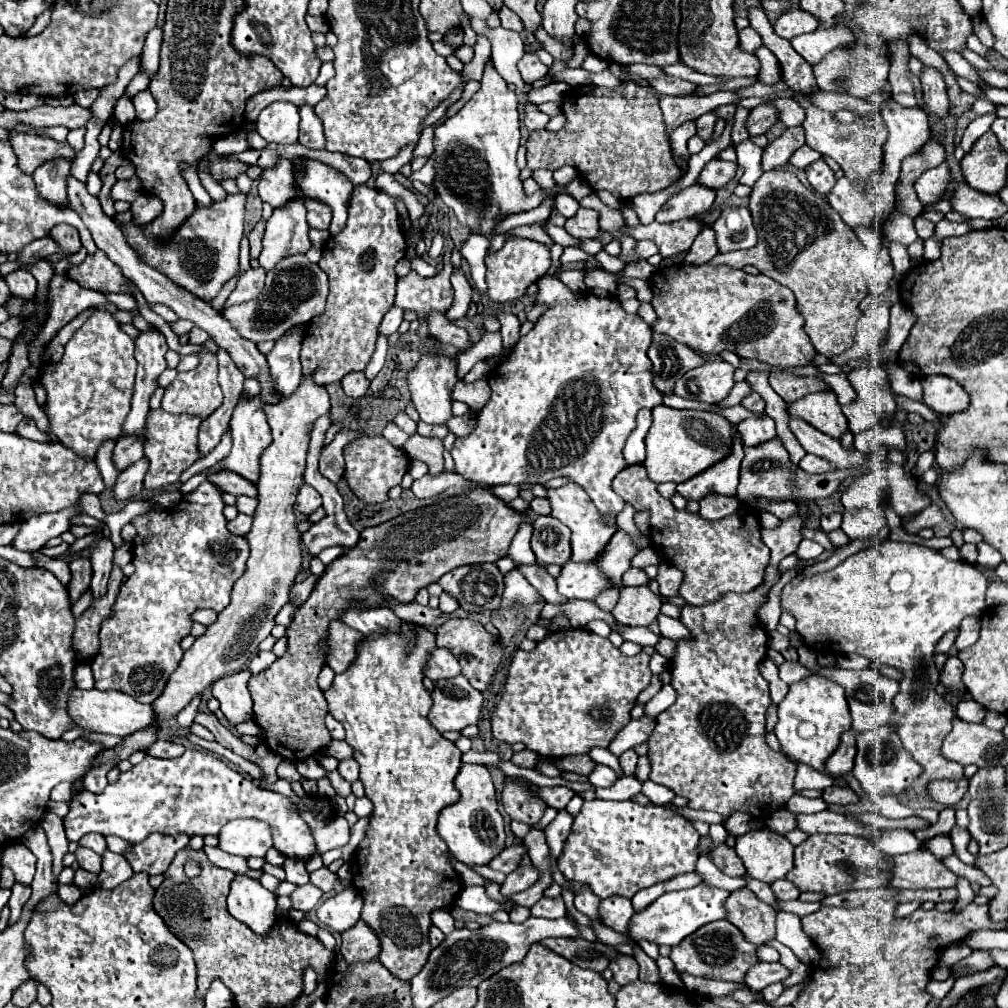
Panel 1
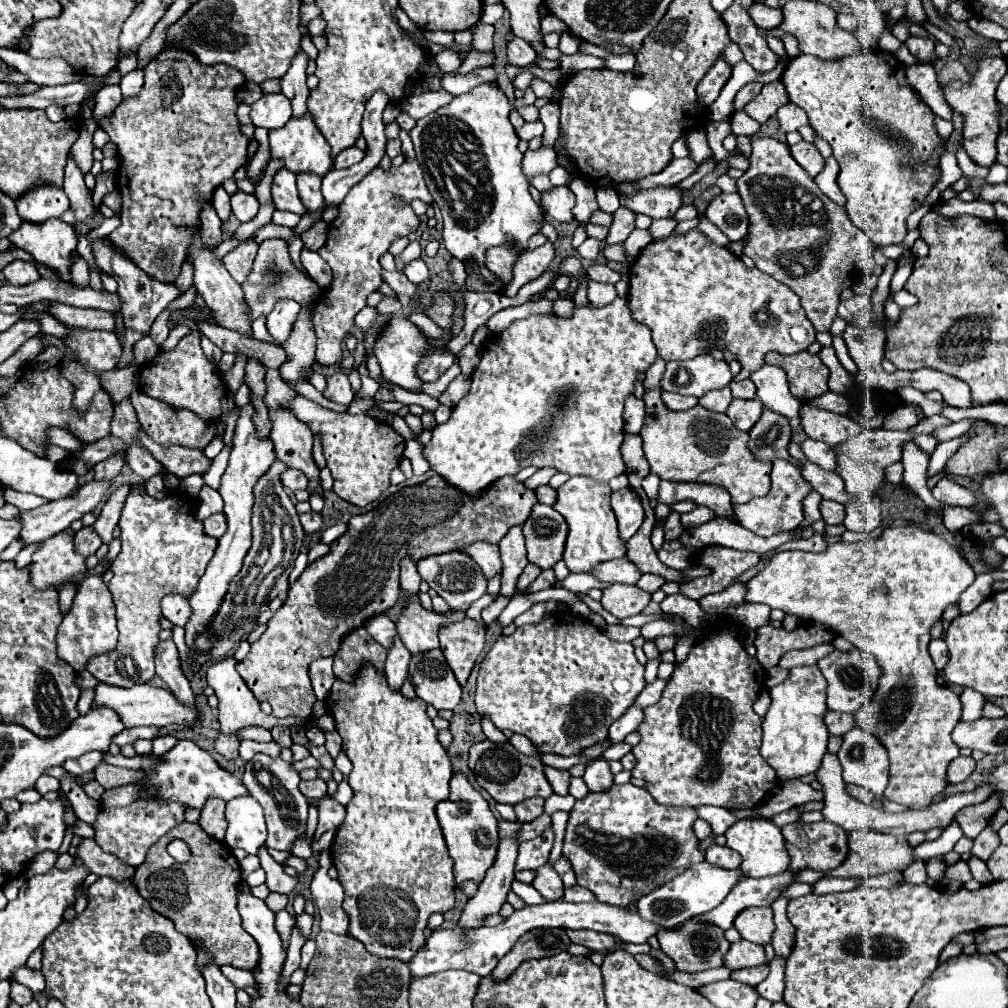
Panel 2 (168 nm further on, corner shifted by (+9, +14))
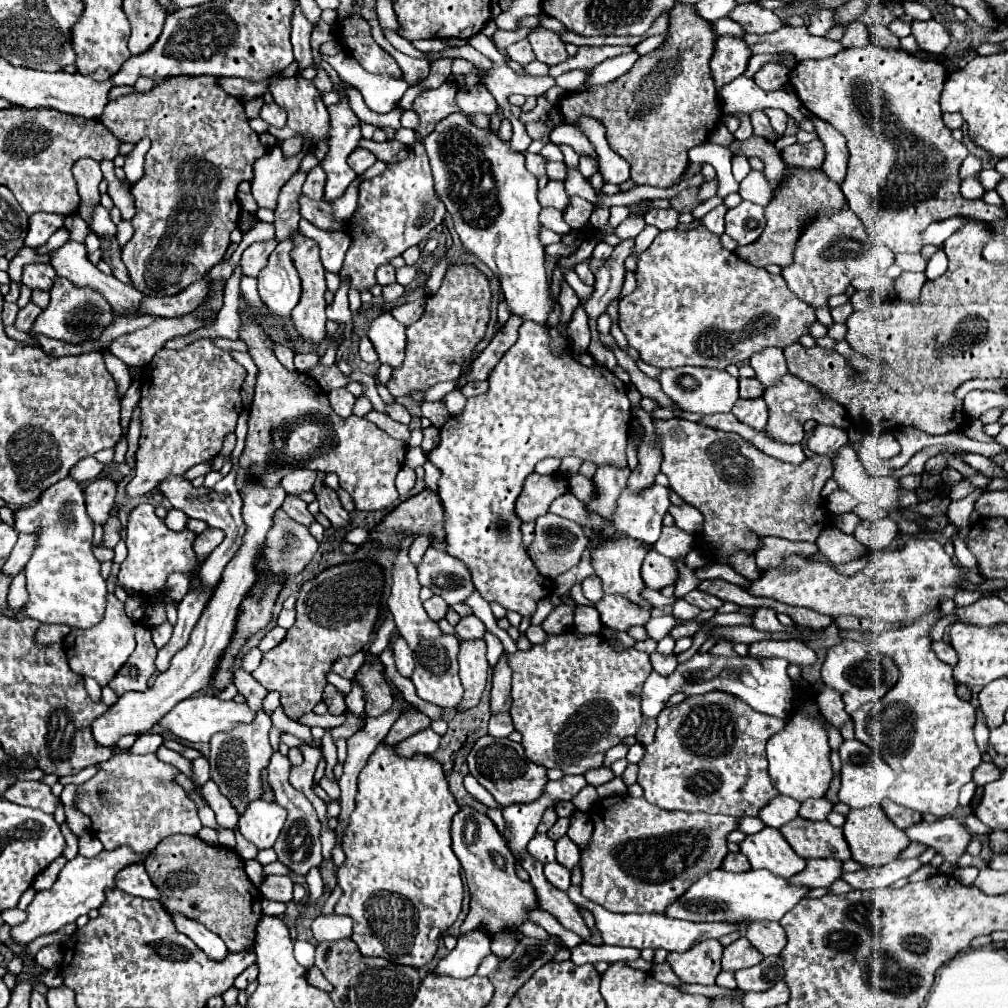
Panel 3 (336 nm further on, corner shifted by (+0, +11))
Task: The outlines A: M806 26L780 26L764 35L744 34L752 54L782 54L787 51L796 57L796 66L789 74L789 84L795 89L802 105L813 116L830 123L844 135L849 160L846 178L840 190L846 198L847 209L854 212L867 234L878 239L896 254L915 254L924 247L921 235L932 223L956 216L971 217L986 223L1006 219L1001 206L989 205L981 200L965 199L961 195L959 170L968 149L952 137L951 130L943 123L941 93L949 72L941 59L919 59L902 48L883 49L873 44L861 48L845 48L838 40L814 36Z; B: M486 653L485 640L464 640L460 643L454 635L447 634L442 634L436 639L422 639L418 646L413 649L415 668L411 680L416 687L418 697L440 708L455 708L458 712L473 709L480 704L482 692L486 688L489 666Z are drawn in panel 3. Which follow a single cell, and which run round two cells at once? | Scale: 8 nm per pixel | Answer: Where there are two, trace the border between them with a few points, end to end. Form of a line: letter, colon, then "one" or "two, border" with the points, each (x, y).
A: two, border (845, 48), (831, 56), (799, 60), (797, 62)
B: two, border (461, 643), (458, 647), (456, 659), (463, 692), (455, 708)

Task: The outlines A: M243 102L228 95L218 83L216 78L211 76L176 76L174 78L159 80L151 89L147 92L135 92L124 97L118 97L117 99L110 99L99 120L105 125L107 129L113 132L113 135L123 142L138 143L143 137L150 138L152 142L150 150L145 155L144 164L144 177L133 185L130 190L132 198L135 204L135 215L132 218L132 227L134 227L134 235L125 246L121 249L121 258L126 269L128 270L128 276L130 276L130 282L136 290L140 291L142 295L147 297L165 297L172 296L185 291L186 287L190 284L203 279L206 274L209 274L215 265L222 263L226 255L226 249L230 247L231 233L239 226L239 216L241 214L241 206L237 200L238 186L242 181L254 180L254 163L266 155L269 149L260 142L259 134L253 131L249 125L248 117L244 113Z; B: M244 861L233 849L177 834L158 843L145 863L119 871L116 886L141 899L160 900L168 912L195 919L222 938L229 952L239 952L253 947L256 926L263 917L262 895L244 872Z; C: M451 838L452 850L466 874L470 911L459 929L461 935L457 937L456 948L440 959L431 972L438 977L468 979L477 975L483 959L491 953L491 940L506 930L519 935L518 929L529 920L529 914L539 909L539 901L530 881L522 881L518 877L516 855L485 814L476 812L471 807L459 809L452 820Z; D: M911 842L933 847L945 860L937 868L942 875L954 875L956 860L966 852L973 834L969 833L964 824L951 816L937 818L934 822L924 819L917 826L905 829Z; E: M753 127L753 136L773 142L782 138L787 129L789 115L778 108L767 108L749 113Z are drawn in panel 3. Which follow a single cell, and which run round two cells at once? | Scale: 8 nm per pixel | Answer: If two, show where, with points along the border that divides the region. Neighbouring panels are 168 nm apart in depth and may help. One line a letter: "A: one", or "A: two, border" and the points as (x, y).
A: one
B: two, border (143, 864), (149, 879), (159, 893), (160, 899)
C: two, border (461, 934), (480, 929), (490, 940)
D: one
E: two, border (765, 110), (764, 112), (768, 118), (774, 139)

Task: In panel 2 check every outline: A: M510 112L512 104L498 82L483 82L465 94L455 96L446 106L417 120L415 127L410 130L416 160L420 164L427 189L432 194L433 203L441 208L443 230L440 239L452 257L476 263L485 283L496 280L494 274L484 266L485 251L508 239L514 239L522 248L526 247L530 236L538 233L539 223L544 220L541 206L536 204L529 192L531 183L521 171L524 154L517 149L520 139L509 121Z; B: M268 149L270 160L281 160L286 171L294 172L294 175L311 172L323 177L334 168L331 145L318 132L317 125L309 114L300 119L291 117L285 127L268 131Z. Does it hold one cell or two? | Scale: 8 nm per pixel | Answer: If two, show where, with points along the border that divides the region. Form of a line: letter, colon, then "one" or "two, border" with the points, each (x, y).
A: one
B: one

